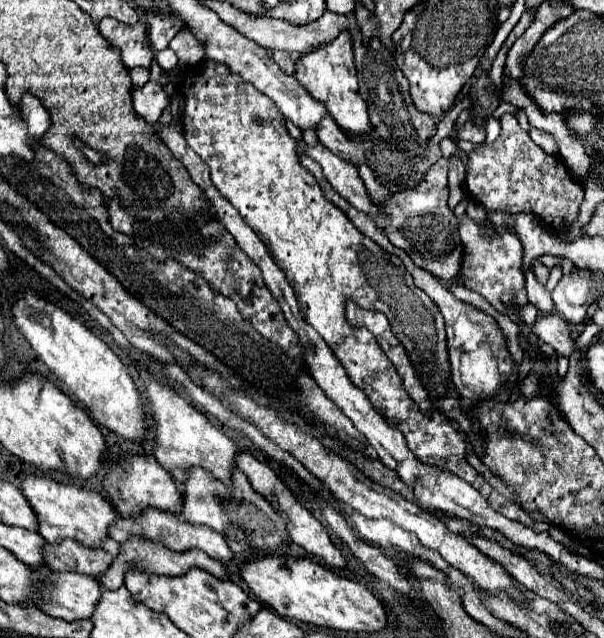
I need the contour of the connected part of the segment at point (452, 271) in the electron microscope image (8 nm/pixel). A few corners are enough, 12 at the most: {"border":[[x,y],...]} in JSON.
{"border":[[448,161],[376,203],[386,237],[418,267],[460,275],[456,215],[448,209]]}

